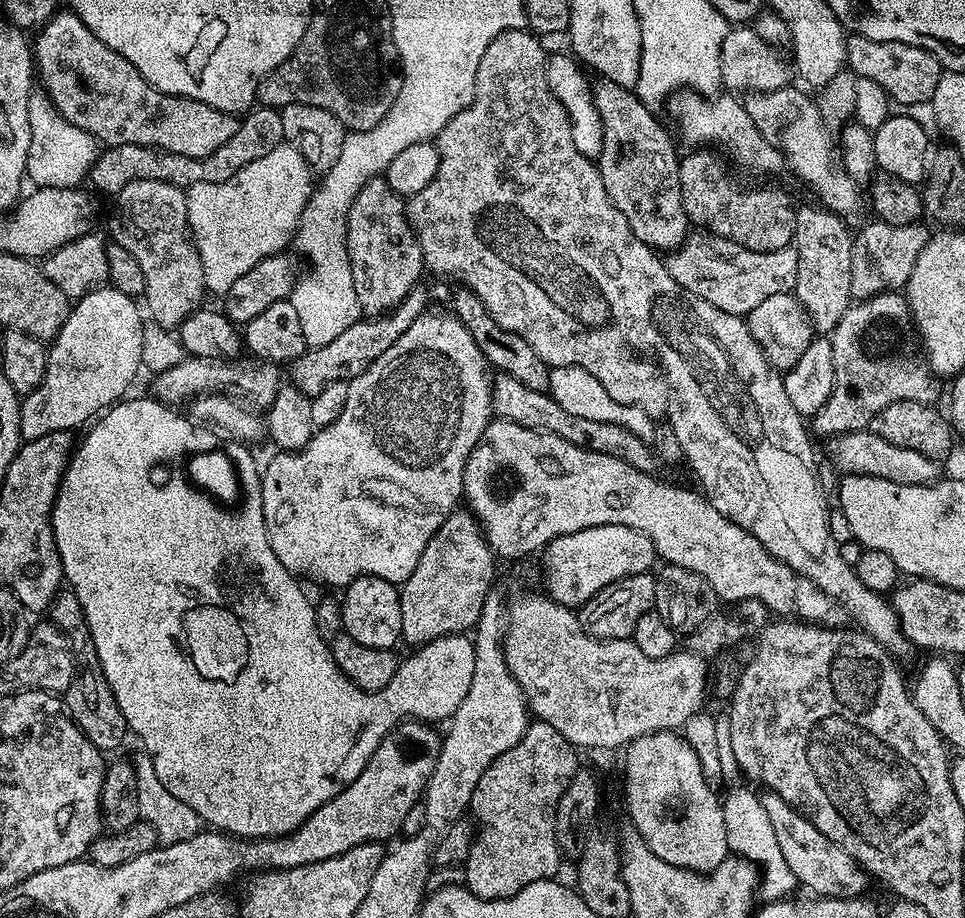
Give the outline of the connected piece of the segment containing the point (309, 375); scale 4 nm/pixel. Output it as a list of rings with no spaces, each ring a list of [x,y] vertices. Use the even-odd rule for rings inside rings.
[[[417,286],[403,299],[403,302],[396,308],[391,308],[383,316],[373,316],[371,318],[361,318],[354,322],[354,326],[349,326],[344,333],[338,334],[334,342],[326,342],[326,346],[308,348],[301,356],[291,361],[292,368],[291,383],[300,392],[305,392],[308,397],[322,394],[330,382],[339,380],[350,381],[358,374],[362,374],[374,362],[374,358],[382,358],[385,350],[390,350],[398,338],[410,328],[411,323],[416,322],[427,309],[426,298],[428,292],[424,286]]]

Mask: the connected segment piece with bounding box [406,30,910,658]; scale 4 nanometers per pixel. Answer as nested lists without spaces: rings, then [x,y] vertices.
[[[528,30],[498,34],[498,38],[494,38],[494,42],[486,46],[486,54],[482,54],[482,62],[478,62],[474,98],[468,103],[467,108],[454,114],[454,118],[450,118],[450,122],[446,122],[446,126],[434,138],[440,155],[438,174],[434,182],[426,186],[426,190],[418,190],[418,194],[410,197],[406,204],[408,221],[411,222],[420,243],[425,269],[436,276],[449,276],[450,279],[457,280],[455,282],[457,285],[469,288],[471,292],[478,294],[478,298],[482,298],[494,322],[498,322],[502,330],[510,330],[510,334],[518,334],[518,338],[530,342],[534,354],[538,354],[538,358],[542,358],[542,362],[546,362],[549,369],[581,368],[586,370],[594,378],[598,378],[598,382],[602,382],[602,390],[606,390],[606,394],[610,394],[614,402],[630,404],[633,408],[641,408],[648,416],[662,418],[663,423],[668,424],[670,430],[674,430],[674,438],[678,438],[678,446],[684,452],[684,460],[692,467],[693,474],[700,479],[699,487],[702,489],[702,495],[704,499],[712,503],[714,510],[730,518],[730,522],[742,526],[742,530],[754,534],[754,538],[758,538],[758,542],[766,546],[768,553],[786,566],[790,566],[790,570],[810,578],[810,582],[814,582],[818,590],[830,594],[830,598],[838,601],[848,611],[849,617],[860,623],[857,625],[863,631],[875,638],[882,647],[888,649],[893,657],[901,658],[900,656],[906,655],[910,650],[910,643],[904,636],[904,631],[900,629],[900,619],[896,616],[891,603],[881,593],[866,590],[866,586],[858,582],[855,567],[844,562],[839,554],[838,540],[832,537],[832,528],[828,525],[828,504],[824,501],[824,492],[820,489],[819,478],[816,477],[816,452],[812,449],[813,437],[810,435],[810,428],[805,417],[800,416],[798,410],[794,410],[790,397],[786,395],[783,375],[768,363],[758,342],[754,342],[745,317],[726,314],[726,310],[718,310],[718,306],[710,306],[710,302],[678,286],[678,282],[670,278],[667,263],[657,255],[654,249],[643,244],[634,234],[634,230],[630,230],[630,222],[622,218],[618,206],[610,202],[610,194],[606,194],[606,186],[602,186],[602,174],[599,167],[590,158],[578,154],[578,148],[574,146],[572,127],[566,110],[554,98],[546,82],[544,73],[546,51],[544,52],[539,42],[541,43]]]

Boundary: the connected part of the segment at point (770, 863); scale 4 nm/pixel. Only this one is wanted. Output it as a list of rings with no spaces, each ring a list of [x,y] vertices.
[[[732,788],[728,793],[723,793],[722,803],[729,849],[762,870],[759,895],[768,902],[791,897],[798,885],[794,874],[790,874],[790,866],[786,866],[786,858],[782,858],[782,849],[774,839],[774,830],[766,819],[766,810],[762,810],[759,795],[748,788]]]

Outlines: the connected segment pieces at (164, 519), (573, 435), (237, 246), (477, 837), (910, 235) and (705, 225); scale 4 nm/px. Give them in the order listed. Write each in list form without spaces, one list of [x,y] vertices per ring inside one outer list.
[[[125,398],[112,405],[107,409],[87,429],[88,433],[84,437],[79,437],[78,447],[73,451],[68,464],[64,467],[64,477],[60,479],[60,489],[56,495],[56,501],[52,507],[52,533],[54,534],[54,542],[58,546],[58,554],[60,555],[60,561],[62,562],[62,570],[64,571],[64,579],[67,587],[71,592],[76,595],[78,602],[82,602],[82,610],[84,611],[84,617],[86,618],[86,626],[90,630],[90,634],[94,638],[94,650],[98,654],[100,659],[100,665],[102,666],[102,674],[106,678],[106,682],[112,688],[114,698],[118,702],[118,710],[122,710],[124,715],[124,721],[128,723],[128,732],[131,735],[136,735],[140,739],[140,744],[144,747],[143,754],[146,760],[153,764],[154,771],[158,776],[158,780],[162,782],[162,786],[174,794],[174,797],[179,801],[184,802],[188,807],[194,810],[201,821],[205,825],[211,826],[213,829],[219,830],[227,835],[235,836],[237,838],[247,838],[250,840],[266,840],[269,836],[285,836],[290,834],[294,830],[298,830],[302,826],[302,822],[306,822],[306,818],[310,818],[310,814],[314,814],[314,810],[321,808],[326,802],[330,802],[333,798],[339,794],[346,786],[350,786],[350,782],[354,782],[354,778],[358,778],[362,774],[362,770],[366,770],[366,762],[370,762],[370,758],[374,754],[374,750],[378,750],[380,743],[387,738],[388,733],[396,727],[397,724],[411,718],[419,720],[421,722],[437,722],[436,720],[443,721],[444,716],[444,688],[448,688],[448,709],[449,713],[454,713],[458,710],[458,706],[462,706],[462,701],[466,698],[466,693],[470,691],[470,681],[474,678],[474,646],[472,645],[472,636],[468,634],[457,634],[454,636],[443,636],[437,640],[431,640],[429,644],[419,645],[415,649],[416,652],[413,656],[408,656],[399,661],[396,665],[396,673],[394,678],[390,678],[390,682],[386,682],[386,686],[380,692],[363,692],[354,682],[350,682],[350,678],[346,678],[346,674],[342,674],[342,670],[334,662],[332,657],[332,649],[329,643],[324,642],[322,638],[318,636],[318,630],[315,629],[315,607],[313,601],[308,601],[306,593],[300,589],[301,581],[292,573],[286,570],[286,566],[282,566],[282,562],[278,562],[278,558],[274,555],[274,550],[270,550],[270,538],[266,534],[266,522],[264,521],[264,515],[262,514],[262,486],[260,485],[260,477],[262,475],[261,469],[256,468],[256,460],[252,457],[252,452],[247,443],[244,442],[232,442],[229,443],[229,447],[226,448],[226,453],[229,459],[232,460],[232,464],[236,470],[237,476],[239,476],[239,499],[235,506],[225,506],[217,499],[213,499],[212,496],[207,494],[200,488],[193,486],[187,479],[172,480],[169,484],[155,484],[152,481],[152,467],[155,466],[159,460],[164,460],[168,456],[168,436],[176,436],[172,440],[173,448],[172,452],[176,456],[180,456],[188,448],[188,440],[184,435],[188,432],[189,421],[179,416],[179,411],[176,410],[160,410],[164,412],[156,412],[158,404],[155,399],[149,398],[144,404],[144,416],[140,416],[140,404],[136,400]]]
[[[496,372],[492,376],[492,411],[501,420],[509,420],[530,430],[558,434],[558,438],[566,438],[566,442],[574,442],[574,446],[620,458],[622,462],[642,472],[652,474],[657,471],[655,468],[658,460],[649,441],[638,438],[630,430],[614,422],[594,422],[590,418],[578,418],[578,414],[562,410],[562,406],[558,406],[558,402],[554,402],[554,398],[548,392],[530,390],[522,386],[518,378],[510,378],[510,374],[505,372]]]
[[[287,142],[274,146],[270,154],[262,154],[262,158],[254,158],[238,174],[226,178],[226,182],[198,182],[191,184],[184,193],[188,228],[192,231],[192,240],[196,243],[198,254],[202,258],[204,286],[209,293],[223,294],[230,290],[246,270],[254,270],[258,262],[267,256],[283,253],[284,248],[293,243],[296,230],[300,227],[302,210],[312,197],[314,173],[302,158],[300,151]]]
[[[536,720],[522,738],[478,778],[470,805],[474,835],[468,859],[462,865],[463,883],[478,898],[501,900],[518,894],[530,882],[557,875],[562,853],[556,837],[558,798],[570,786],[578,767],[577,749],[554,726]]]
[[[873,219],[871,223],[865,223],[859,229],[861,232],[855,233],[852,242],[850,290],[856,300],[876,296],[879,292],[903,289],[910,278],[910,270],[914,270],[914,262],[918,262],[918,254],[922,254],[930,235],[929,229],[924,229],[920,222],[908,226],[890,226]]]
[[[700,146],[689,152],[692,152],[689,156],[680,156],[678,170],[682,206],[688,215],[689,225],[713,232],[730,242],[738,242],[738,246],[746,246],[746,250],[759,252],[782,250],[795,241],[796,208],[782,189],[772,184],[760,184],[757,188],[739,184],[732,177],[733,169],[726,163],[725,157],[711,147]]]

